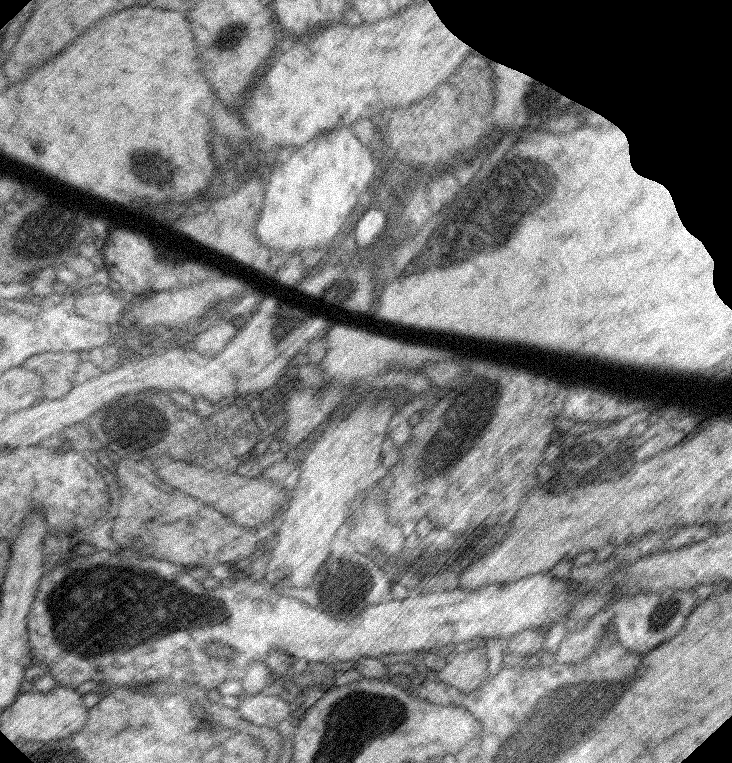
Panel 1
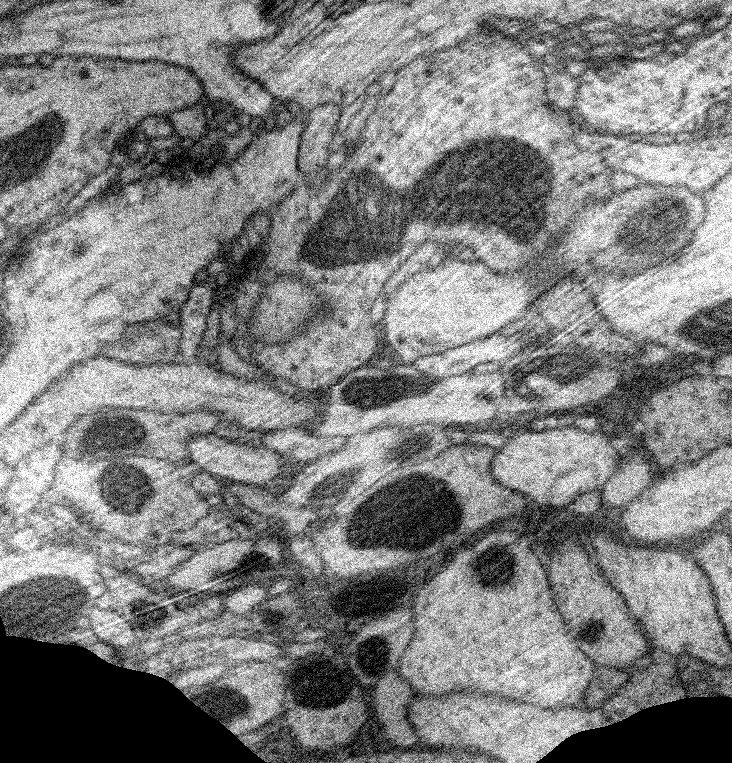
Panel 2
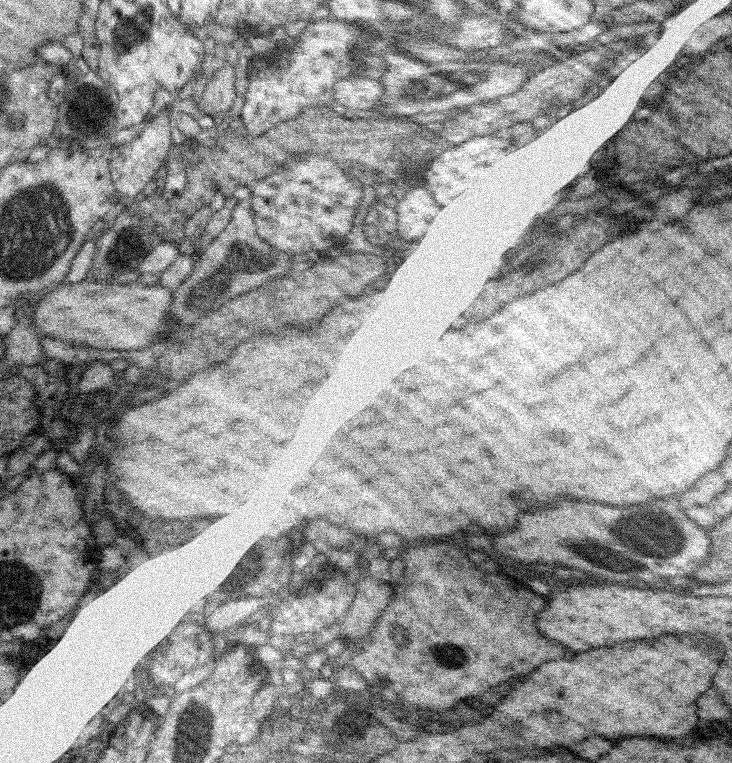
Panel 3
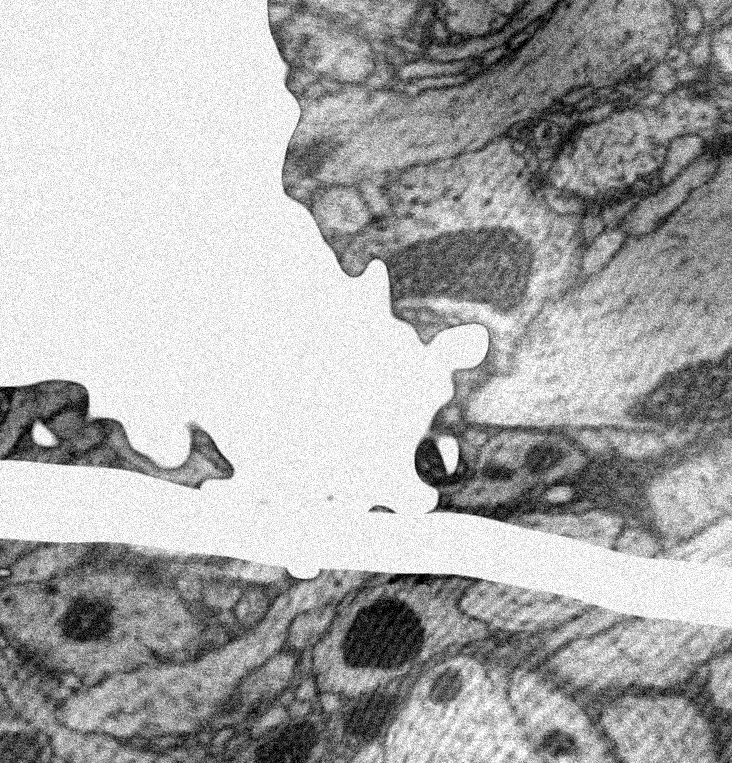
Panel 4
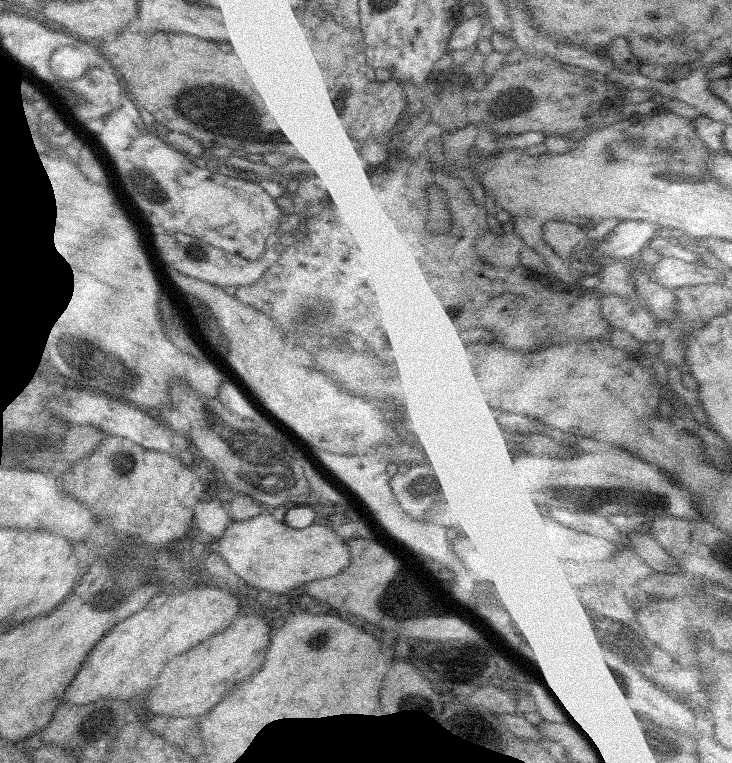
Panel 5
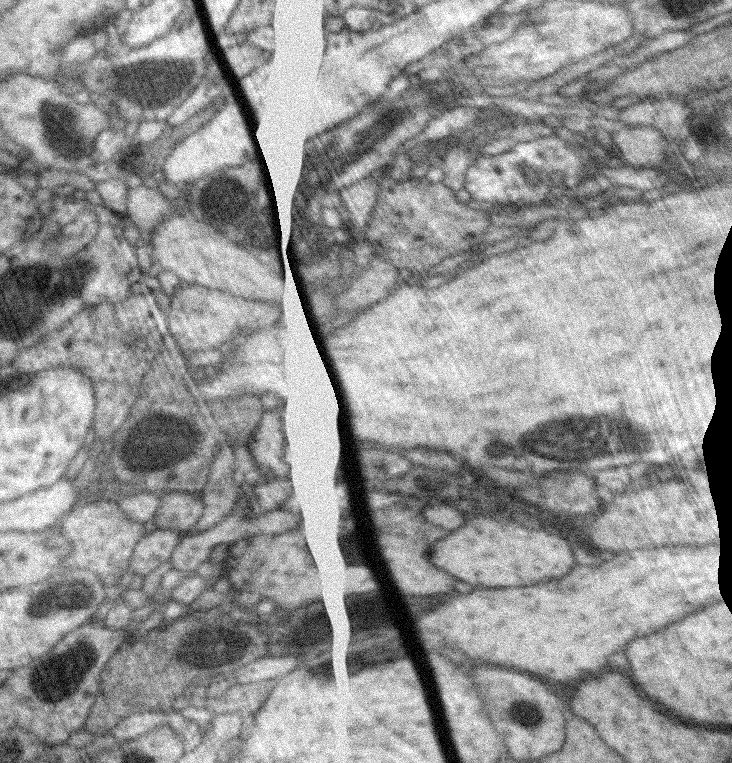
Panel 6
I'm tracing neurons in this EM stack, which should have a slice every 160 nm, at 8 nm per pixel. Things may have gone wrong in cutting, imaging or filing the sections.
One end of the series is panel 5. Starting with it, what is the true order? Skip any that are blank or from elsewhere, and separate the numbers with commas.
5, 2, 4, 1, 6, 3

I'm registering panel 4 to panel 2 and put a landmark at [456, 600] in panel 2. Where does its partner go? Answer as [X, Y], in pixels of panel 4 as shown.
[418, 712]

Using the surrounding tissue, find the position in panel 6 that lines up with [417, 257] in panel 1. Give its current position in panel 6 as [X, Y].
[526, 447]

